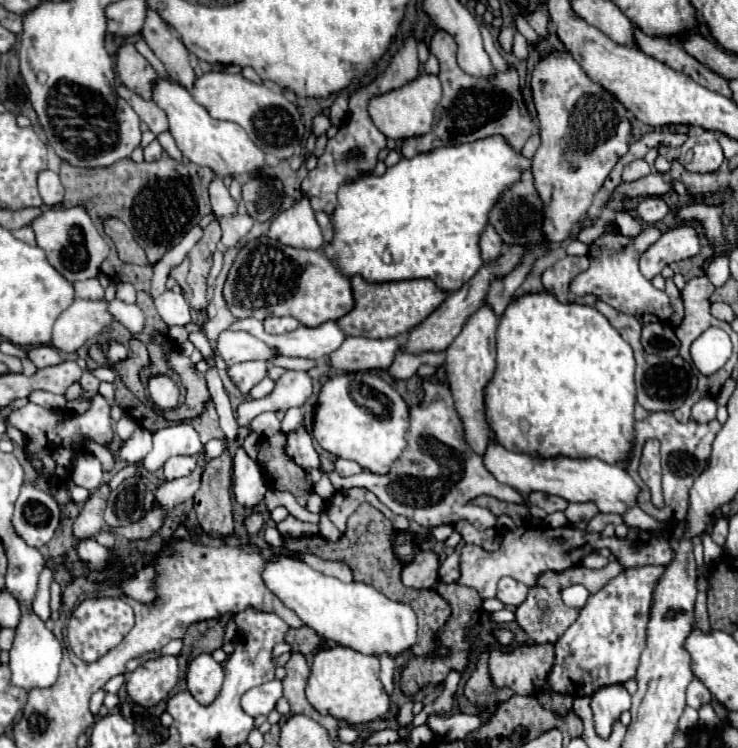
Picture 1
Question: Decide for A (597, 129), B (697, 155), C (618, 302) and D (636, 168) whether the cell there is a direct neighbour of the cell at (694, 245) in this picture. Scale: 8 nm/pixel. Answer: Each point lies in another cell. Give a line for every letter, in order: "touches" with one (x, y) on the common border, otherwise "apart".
A: apart
B: apart
C: touches (642, 255)
D: apart

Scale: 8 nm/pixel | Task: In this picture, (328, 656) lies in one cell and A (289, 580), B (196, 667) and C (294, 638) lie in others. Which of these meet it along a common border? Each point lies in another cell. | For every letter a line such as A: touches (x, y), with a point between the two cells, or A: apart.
A: touches (352, 648)
B: apart
C: touches (319, 647)

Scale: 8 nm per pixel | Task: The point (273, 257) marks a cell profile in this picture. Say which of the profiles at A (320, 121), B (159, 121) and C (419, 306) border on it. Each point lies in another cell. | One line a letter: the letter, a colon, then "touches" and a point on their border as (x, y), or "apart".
A: apart
B: apart
C: touches (353, 301)

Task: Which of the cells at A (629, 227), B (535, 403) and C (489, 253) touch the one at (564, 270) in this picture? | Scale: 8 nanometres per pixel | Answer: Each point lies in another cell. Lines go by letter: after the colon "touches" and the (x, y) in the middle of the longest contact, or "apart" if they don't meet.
A: apart
B: touches (556, 297)
C: apart

